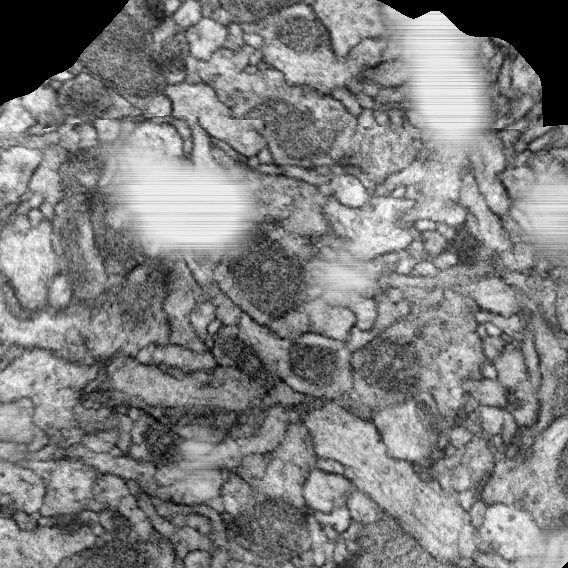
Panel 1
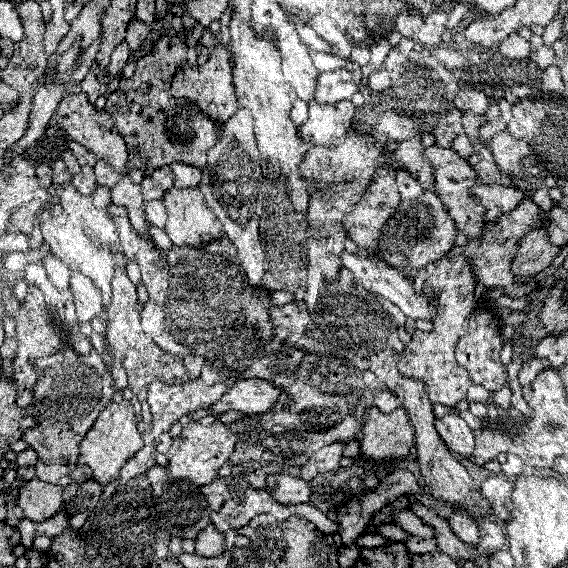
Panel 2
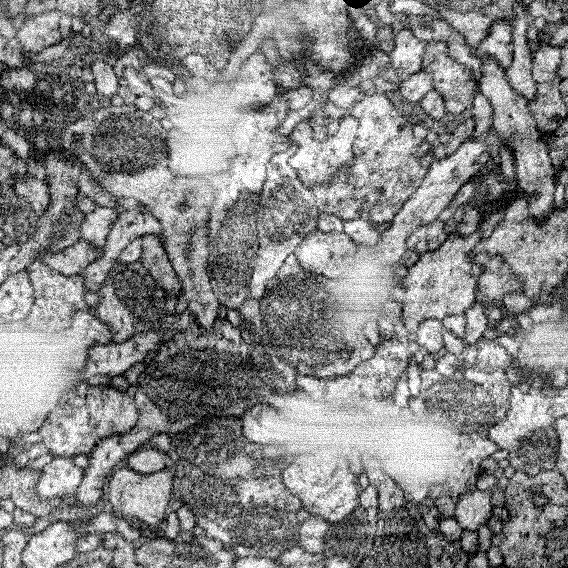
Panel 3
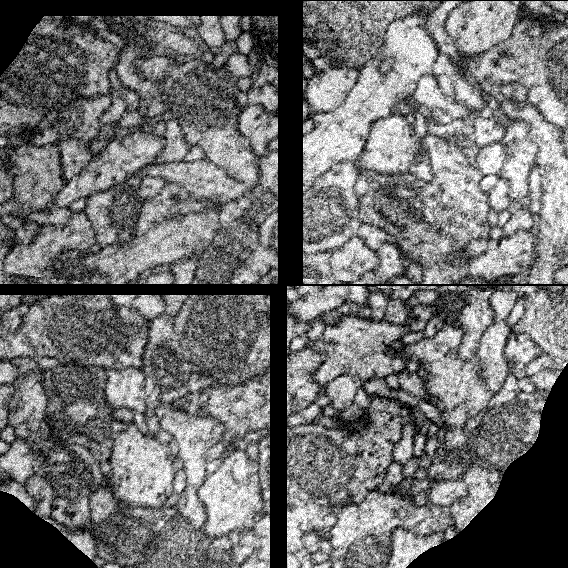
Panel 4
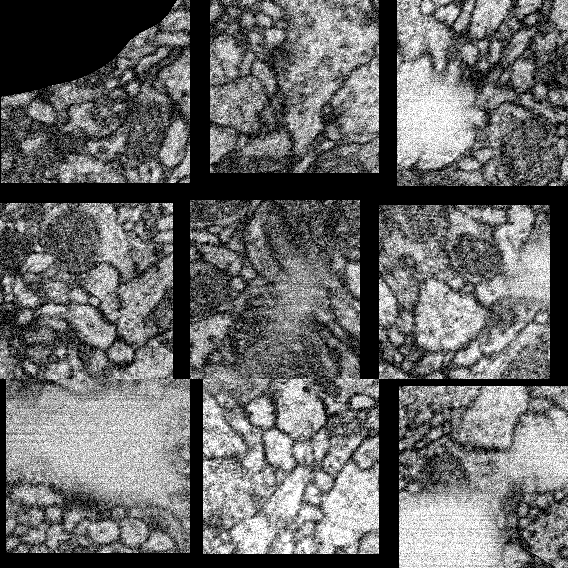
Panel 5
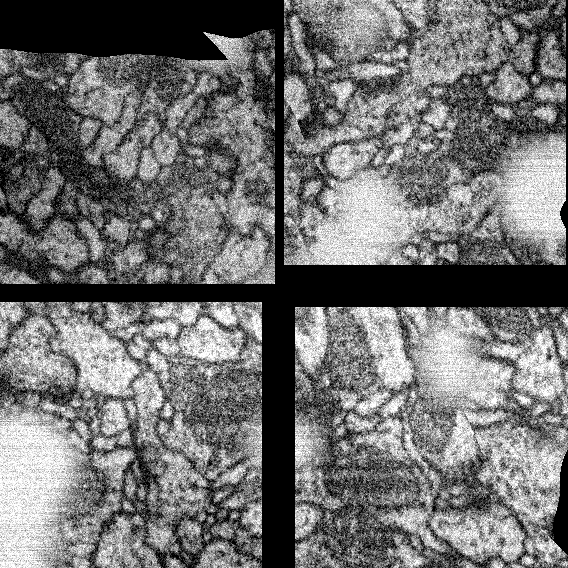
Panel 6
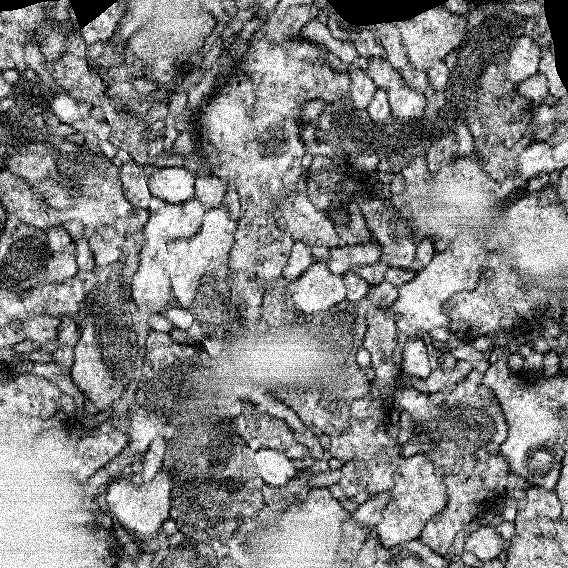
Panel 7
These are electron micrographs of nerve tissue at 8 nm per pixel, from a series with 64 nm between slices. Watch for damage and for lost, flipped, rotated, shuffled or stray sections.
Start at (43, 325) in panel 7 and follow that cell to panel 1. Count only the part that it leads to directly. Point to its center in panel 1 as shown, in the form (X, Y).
(69, 482)

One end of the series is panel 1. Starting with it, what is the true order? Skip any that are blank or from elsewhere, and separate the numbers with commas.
1, 4, 2, 3, 5, 6, 7

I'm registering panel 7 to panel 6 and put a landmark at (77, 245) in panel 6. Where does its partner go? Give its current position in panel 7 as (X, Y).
(455, 185)

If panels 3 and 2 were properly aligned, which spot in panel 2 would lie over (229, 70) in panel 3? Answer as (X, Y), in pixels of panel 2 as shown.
(291, 16)

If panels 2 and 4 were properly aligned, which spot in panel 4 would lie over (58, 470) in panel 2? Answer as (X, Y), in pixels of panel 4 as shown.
(262, 545)

